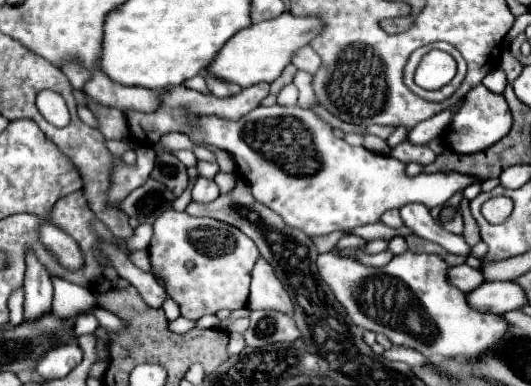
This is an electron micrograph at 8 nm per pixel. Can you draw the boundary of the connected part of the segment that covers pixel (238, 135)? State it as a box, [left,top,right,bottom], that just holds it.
[184,105,480,237]

